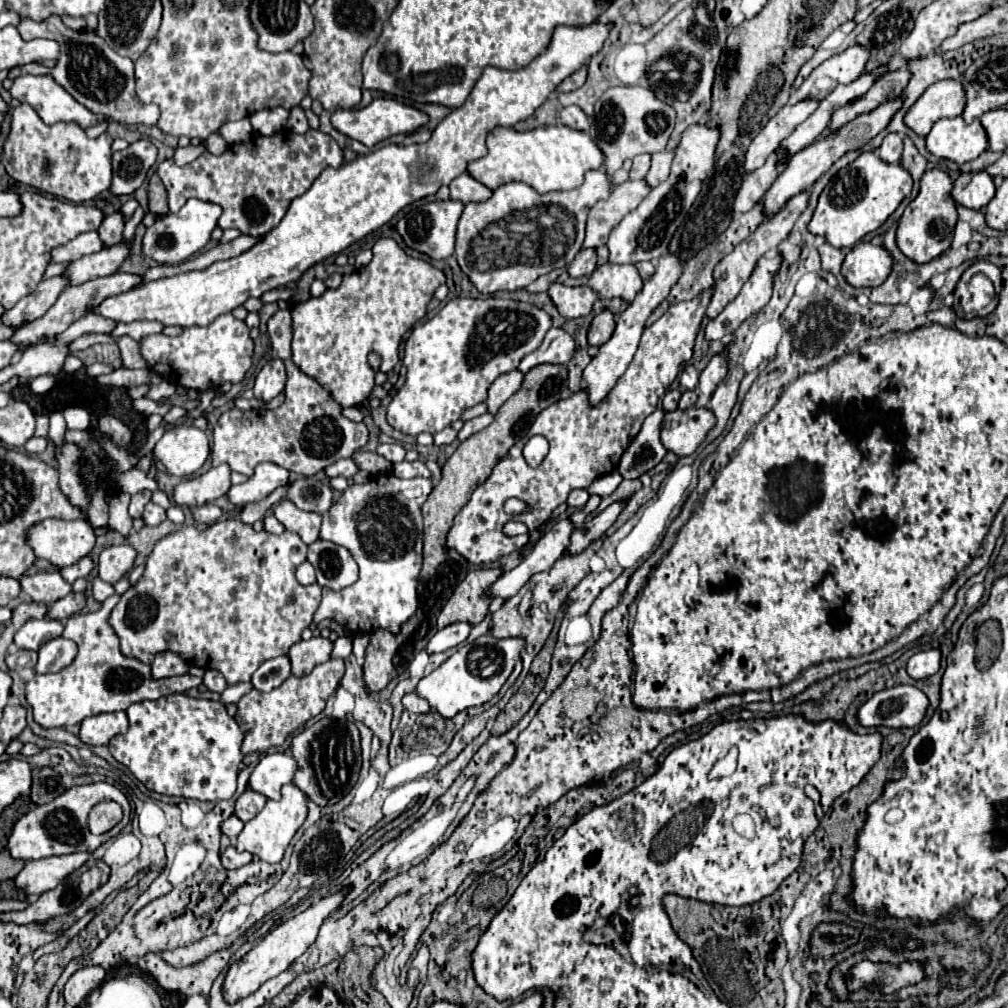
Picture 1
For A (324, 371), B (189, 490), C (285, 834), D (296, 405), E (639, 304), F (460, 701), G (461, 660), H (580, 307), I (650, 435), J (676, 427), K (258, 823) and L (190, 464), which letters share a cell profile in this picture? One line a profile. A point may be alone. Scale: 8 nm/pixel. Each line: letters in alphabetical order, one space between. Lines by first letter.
A
B
C K
D
E
F G
H
I
J
L

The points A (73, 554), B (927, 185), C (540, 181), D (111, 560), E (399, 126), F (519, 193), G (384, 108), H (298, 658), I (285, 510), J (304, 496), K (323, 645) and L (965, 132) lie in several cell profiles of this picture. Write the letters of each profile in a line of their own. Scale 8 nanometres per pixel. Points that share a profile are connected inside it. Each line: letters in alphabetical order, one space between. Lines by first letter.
A
B
C
D
E G
F
H K
I
J
L

